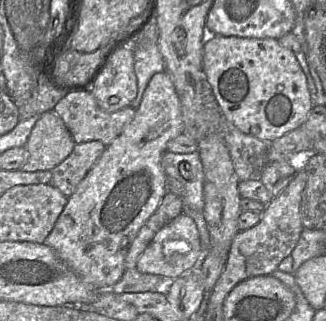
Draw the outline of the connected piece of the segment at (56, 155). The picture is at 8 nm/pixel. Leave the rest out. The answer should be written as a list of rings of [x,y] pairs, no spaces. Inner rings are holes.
[[[53,111],[44,112],[39,115],[24,145],[27,161],[22,170],[26,172],[51,171],[72,152],[74,145],[75,142],[61,118]]]

